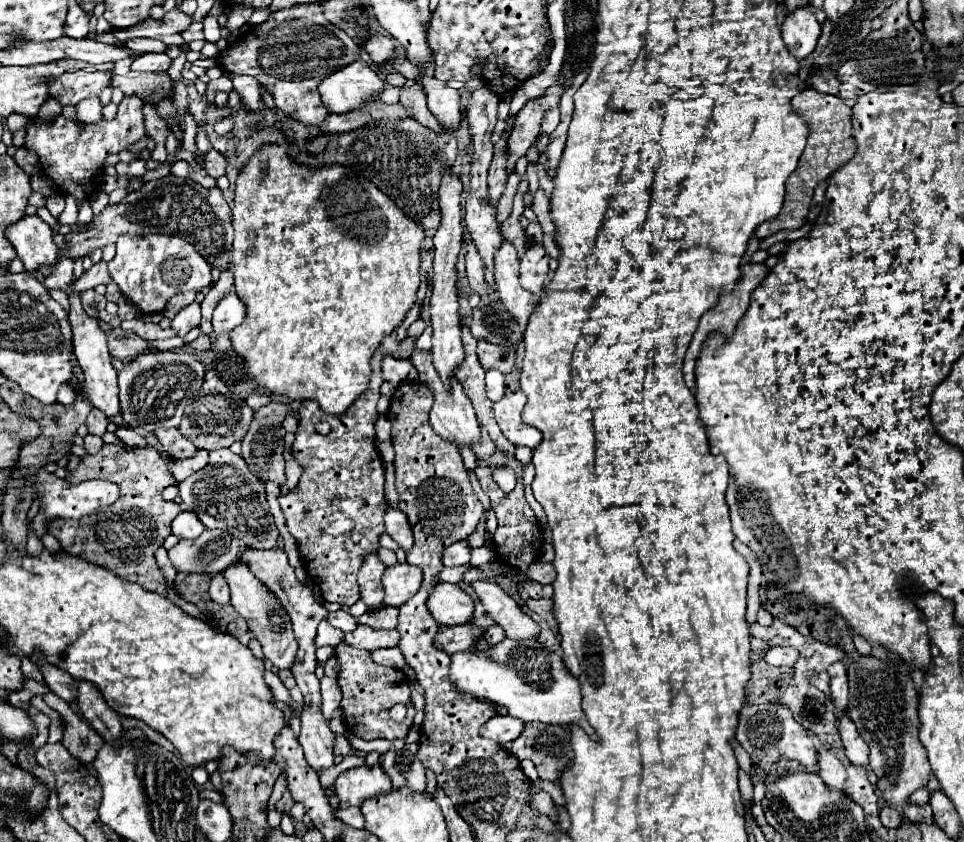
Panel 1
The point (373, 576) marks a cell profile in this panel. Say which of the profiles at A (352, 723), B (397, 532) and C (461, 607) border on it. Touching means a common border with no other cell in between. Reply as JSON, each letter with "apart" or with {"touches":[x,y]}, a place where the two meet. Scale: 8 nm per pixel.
{"A":"apart","B":"apart","C":"apart"}

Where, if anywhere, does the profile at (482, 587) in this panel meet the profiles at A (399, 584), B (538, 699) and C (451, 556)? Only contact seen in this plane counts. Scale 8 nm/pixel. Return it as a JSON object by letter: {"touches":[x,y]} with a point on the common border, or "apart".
{"A":"apart","B":{"touches":[519,638]},"C":"apart"}

